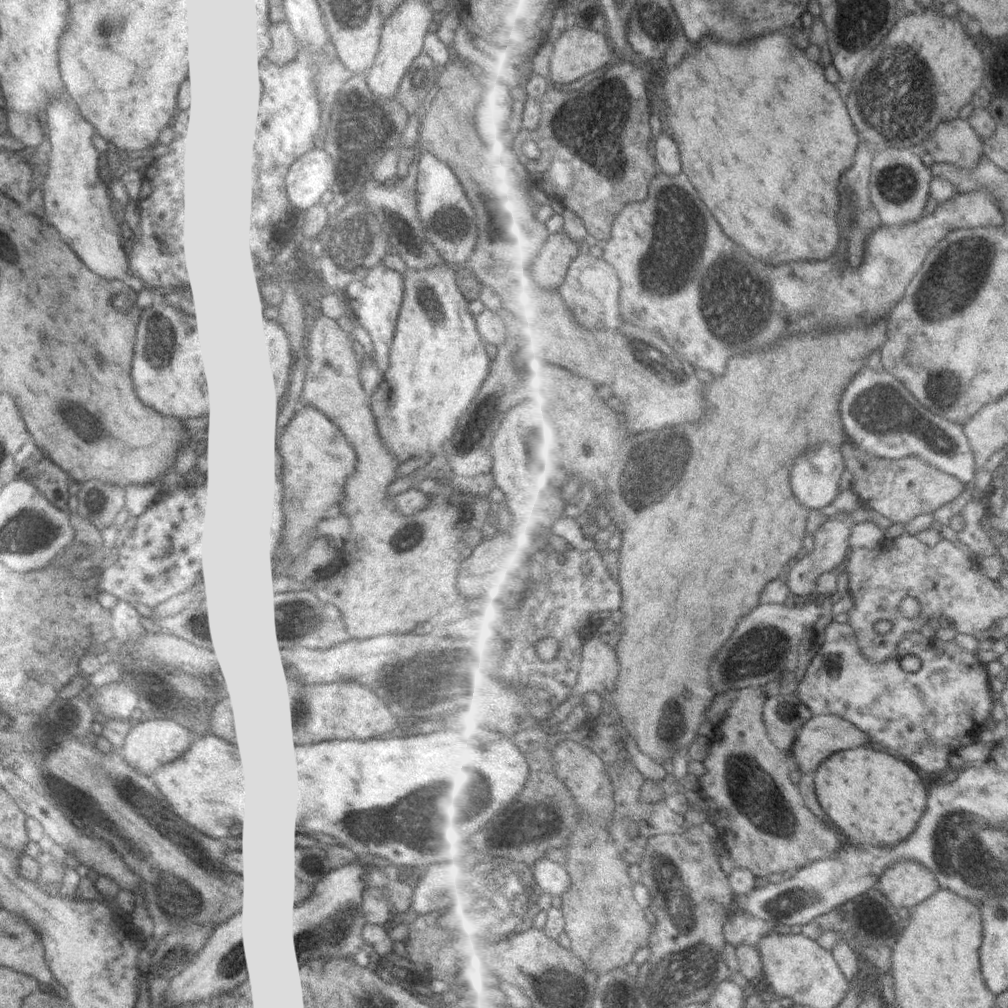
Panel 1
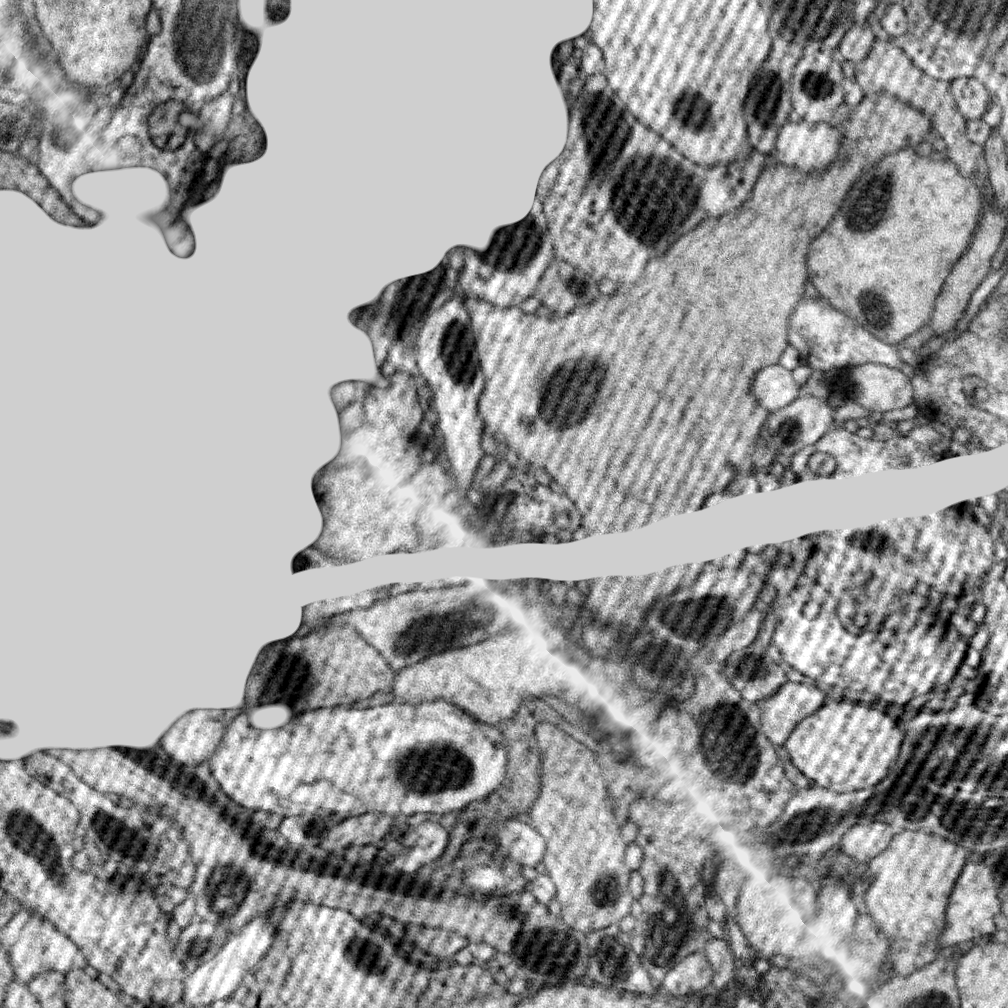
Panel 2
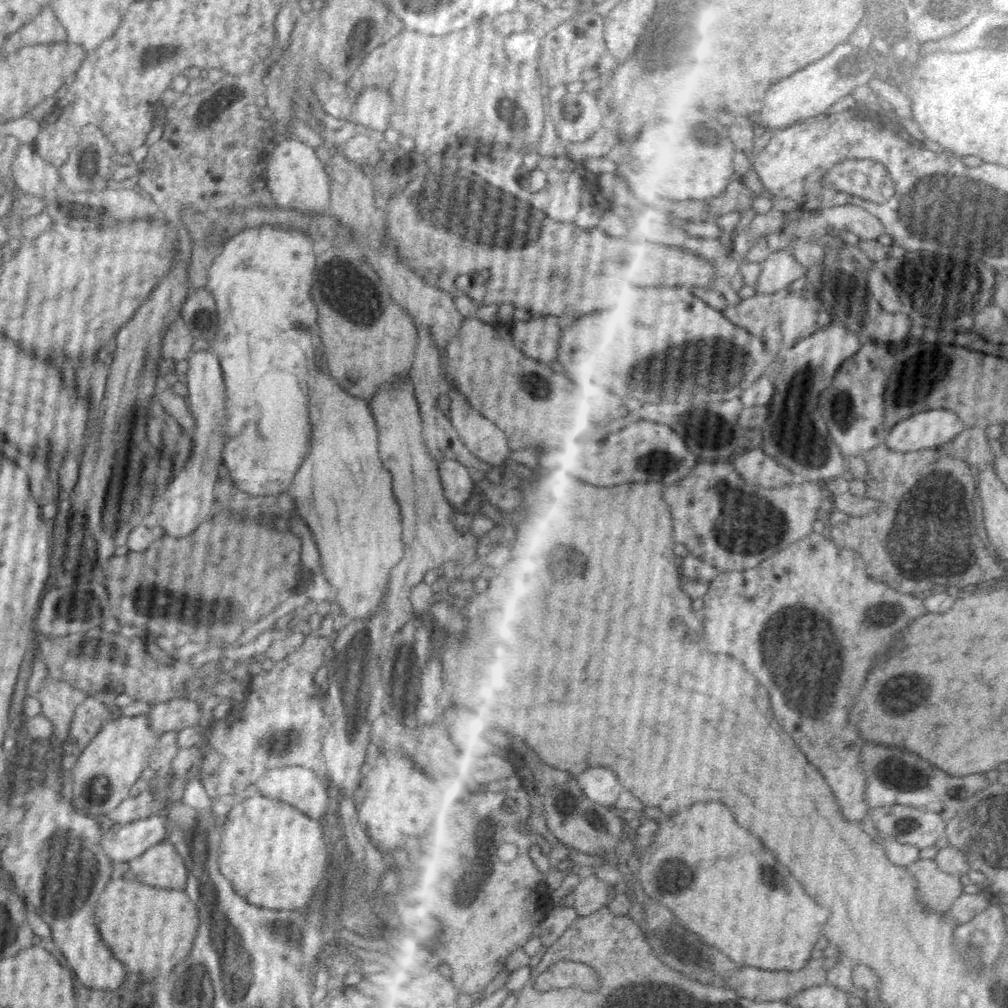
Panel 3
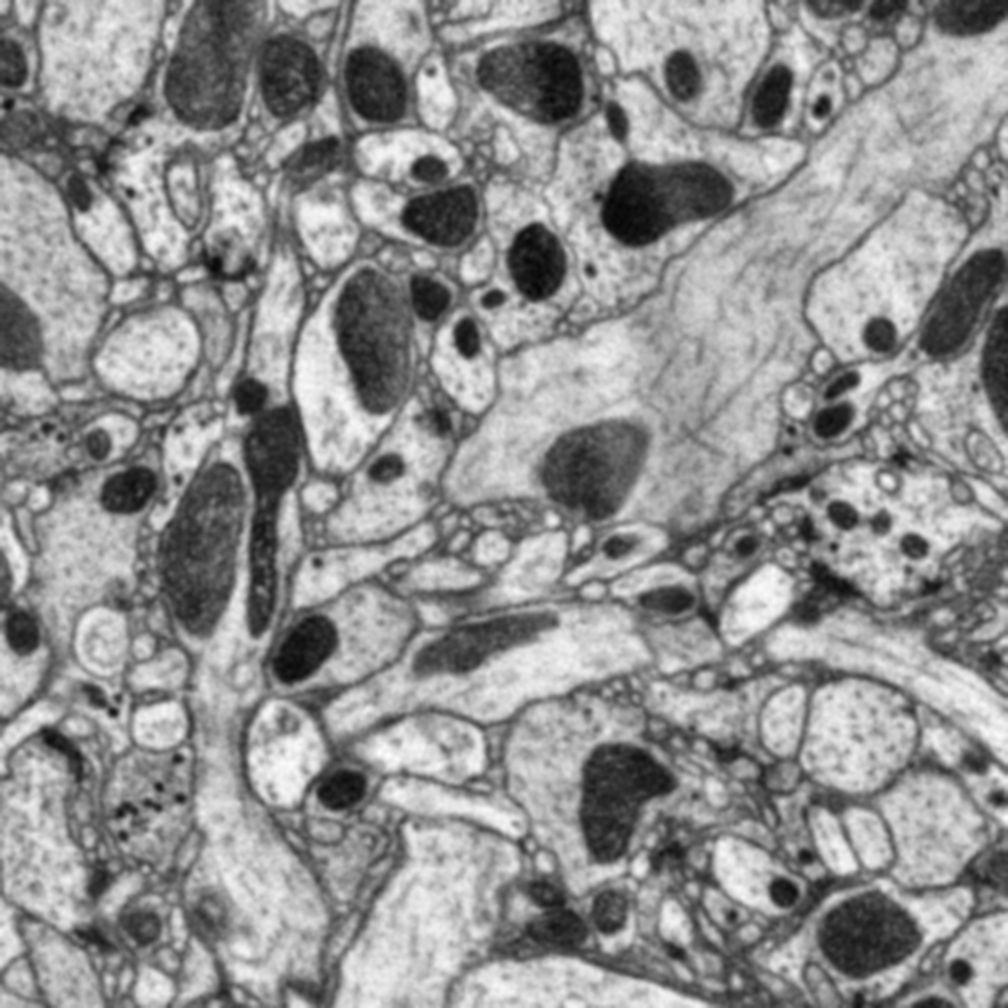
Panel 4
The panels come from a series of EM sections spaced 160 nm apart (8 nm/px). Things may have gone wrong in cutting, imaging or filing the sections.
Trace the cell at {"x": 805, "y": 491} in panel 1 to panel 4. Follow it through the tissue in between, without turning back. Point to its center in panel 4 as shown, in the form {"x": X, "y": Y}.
{"x": 800, "y": 399}

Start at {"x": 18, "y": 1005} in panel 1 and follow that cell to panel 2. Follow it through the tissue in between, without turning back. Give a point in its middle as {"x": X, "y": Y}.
{"x": 50, "y": 988}

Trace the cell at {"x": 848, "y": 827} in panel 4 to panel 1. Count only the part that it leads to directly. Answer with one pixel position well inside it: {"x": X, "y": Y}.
{"x": 905, "y": 886}

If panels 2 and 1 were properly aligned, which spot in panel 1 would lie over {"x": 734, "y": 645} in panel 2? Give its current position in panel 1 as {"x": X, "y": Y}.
{"x": 762, "y": 690}

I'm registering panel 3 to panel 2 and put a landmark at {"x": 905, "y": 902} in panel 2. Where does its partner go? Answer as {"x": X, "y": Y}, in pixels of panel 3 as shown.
{"x": 107, "y": 907}

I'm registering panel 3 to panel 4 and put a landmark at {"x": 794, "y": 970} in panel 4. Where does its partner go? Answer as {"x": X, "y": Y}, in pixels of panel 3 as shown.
{"x": 29, "y": 792}

